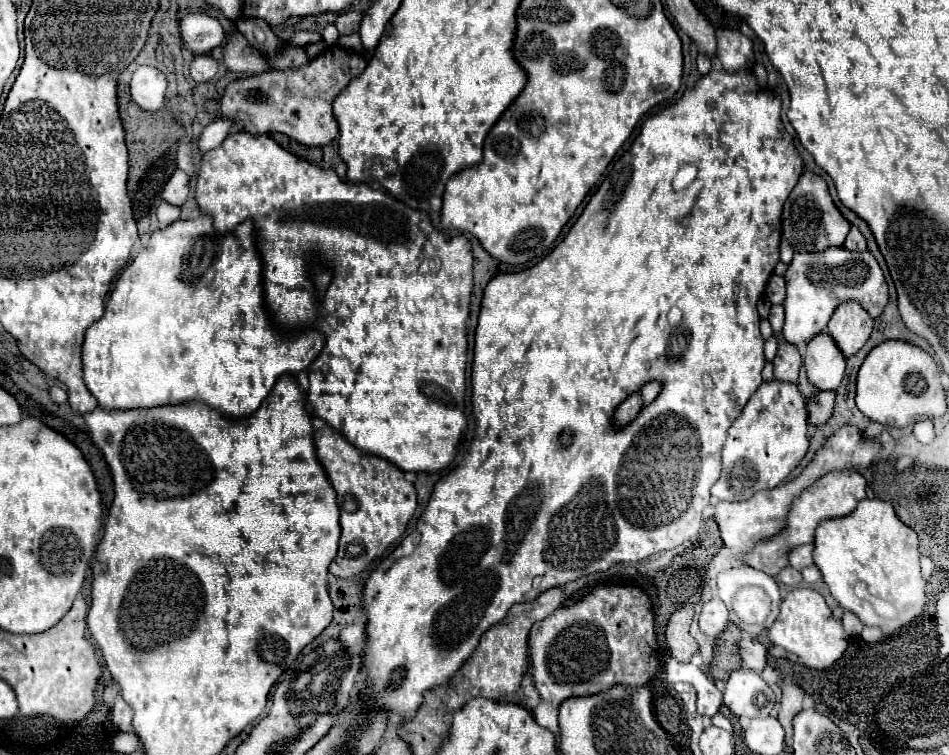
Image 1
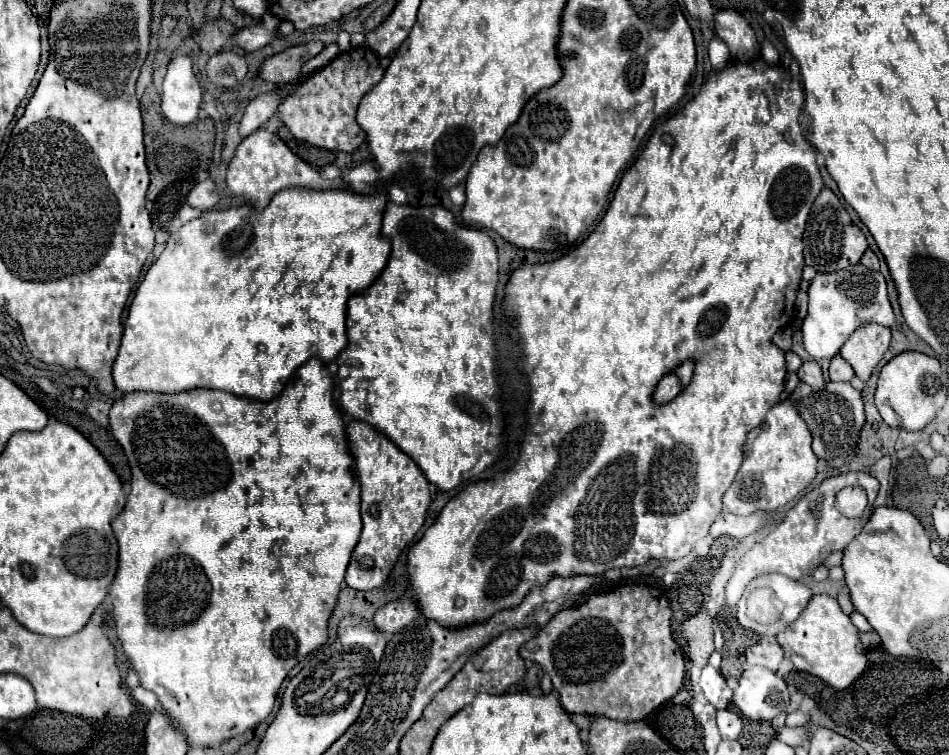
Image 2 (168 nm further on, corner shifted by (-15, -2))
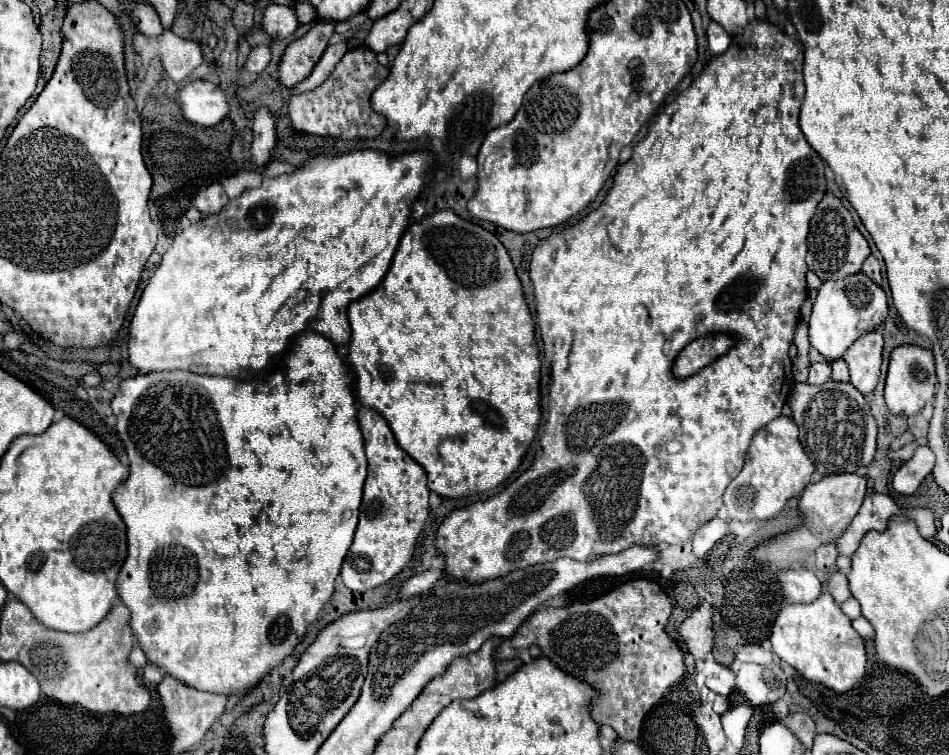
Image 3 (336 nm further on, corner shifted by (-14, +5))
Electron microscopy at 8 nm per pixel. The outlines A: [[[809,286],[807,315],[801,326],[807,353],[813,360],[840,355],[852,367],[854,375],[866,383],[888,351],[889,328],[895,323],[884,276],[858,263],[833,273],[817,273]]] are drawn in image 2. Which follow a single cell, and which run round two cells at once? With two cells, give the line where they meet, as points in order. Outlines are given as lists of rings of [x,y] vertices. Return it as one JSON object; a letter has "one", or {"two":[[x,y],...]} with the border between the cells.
{"A":{"two":[[889,327],[875,322],[860,325],[843,343],[839,354]]}}

